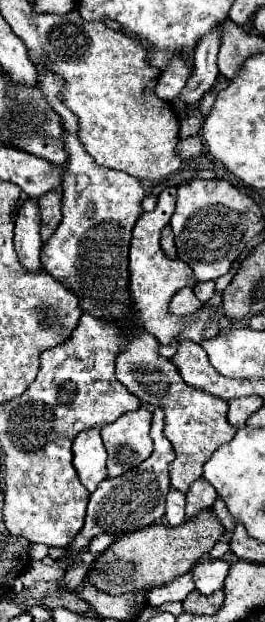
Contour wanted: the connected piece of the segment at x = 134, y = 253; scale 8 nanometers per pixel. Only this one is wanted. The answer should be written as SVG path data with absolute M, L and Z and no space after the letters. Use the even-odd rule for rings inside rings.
M167 187L159 195L157 209L151 213L143 213L133 229L133 239L131 239L131 247L129 247L129 297L131 297L131 311L135 311L133 321L139 323L139 327L143 325L143 329L147 333L151 333L153 337L157 337L157 341L161 345L173 343L173 328L175 326L183 326L183 339L201 343L203 341L201 333L203 333L205 323L211 315L211 307L203 307L195 315L176 316L169 313L171 297L181 287L195 285L191 269L183 261L169 259L165 253L161 253L161 247L159 247L161 229L169 223L173 209L175 209L175 187Z

